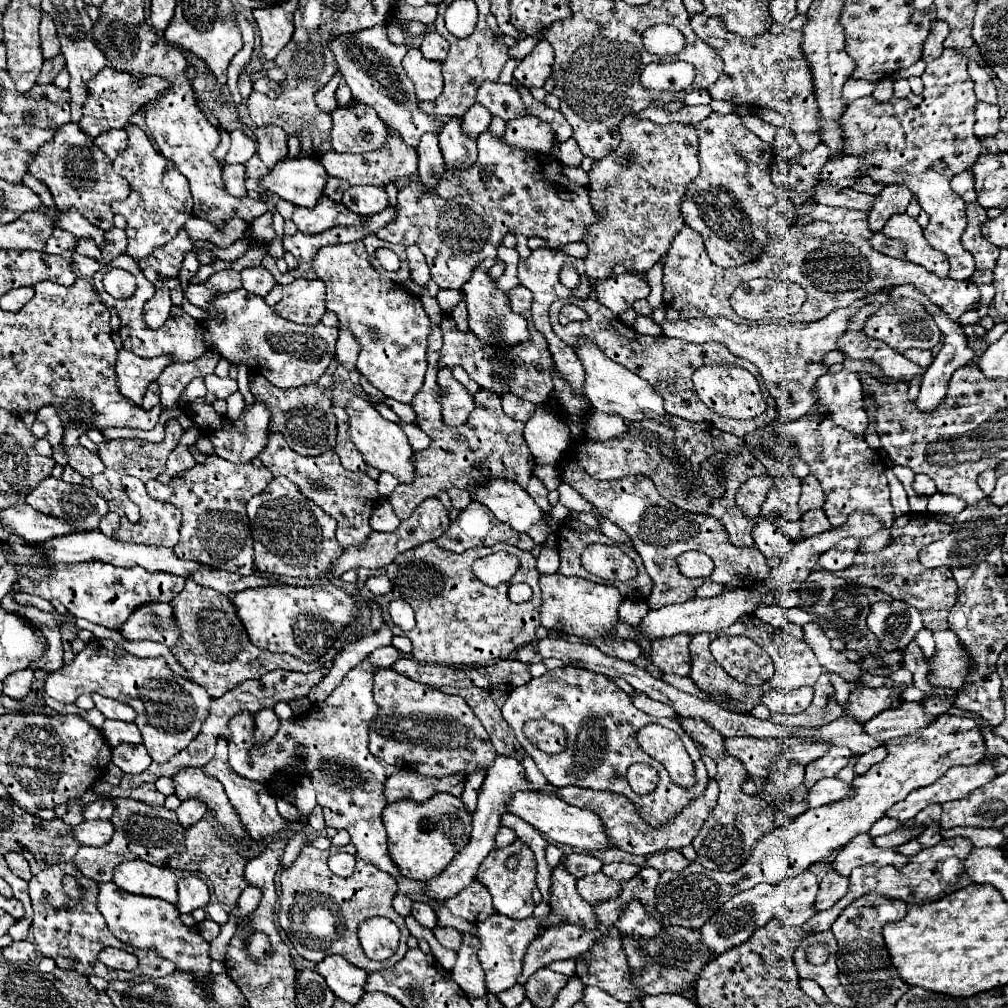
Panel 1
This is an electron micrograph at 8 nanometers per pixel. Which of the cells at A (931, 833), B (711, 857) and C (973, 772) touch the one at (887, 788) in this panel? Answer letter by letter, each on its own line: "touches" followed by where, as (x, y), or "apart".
A: apart
B: touches (741, 864)
C: touches (933, 782)

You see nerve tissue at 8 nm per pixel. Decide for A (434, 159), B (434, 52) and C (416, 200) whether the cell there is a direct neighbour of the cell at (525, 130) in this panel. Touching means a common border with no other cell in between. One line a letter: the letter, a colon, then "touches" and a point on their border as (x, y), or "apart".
A: apart
B: apart
C: touches (523, 148)

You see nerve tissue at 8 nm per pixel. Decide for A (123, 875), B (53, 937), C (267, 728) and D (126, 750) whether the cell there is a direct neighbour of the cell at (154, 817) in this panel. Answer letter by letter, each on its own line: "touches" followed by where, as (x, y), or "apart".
A: touches (136, 859)
B: touches (81, 873)
C: apart
D: apart

